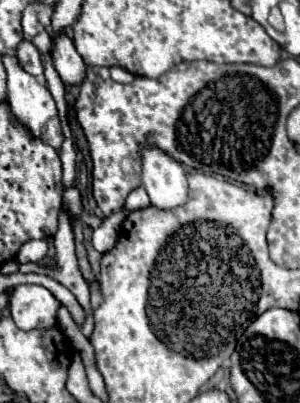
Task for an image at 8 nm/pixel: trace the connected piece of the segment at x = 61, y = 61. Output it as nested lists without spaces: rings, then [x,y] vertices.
[[[66,32],[56,34],[52,38],[52,60],[60,78],[68,84],[78,84],[86,76],[86,66],[74,46],[74,42],[66,36]]]

